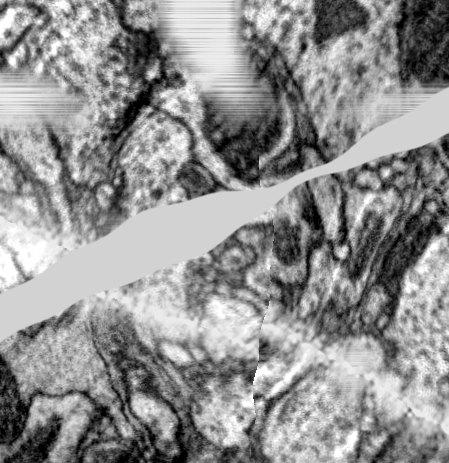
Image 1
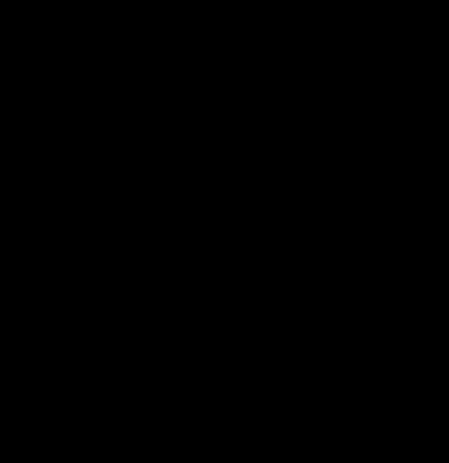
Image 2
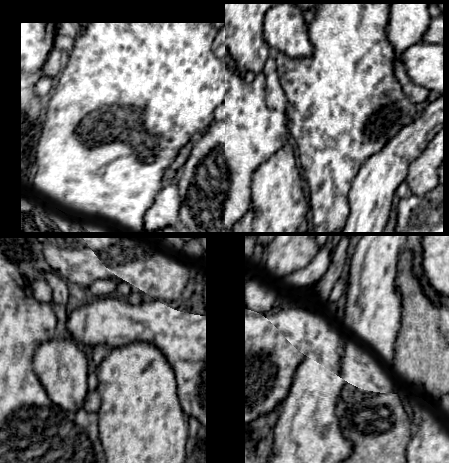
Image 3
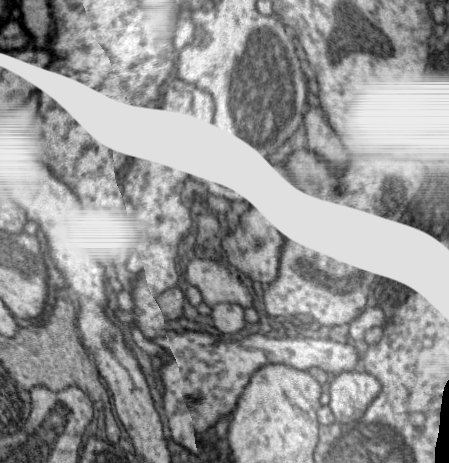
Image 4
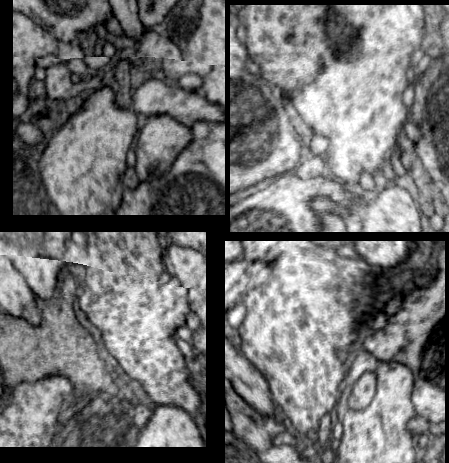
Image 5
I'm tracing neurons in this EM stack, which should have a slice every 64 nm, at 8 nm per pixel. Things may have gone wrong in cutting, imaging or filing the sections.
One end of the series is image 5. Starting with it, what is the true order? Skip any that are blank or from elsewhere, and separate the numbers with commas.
5, 1, 4, 3

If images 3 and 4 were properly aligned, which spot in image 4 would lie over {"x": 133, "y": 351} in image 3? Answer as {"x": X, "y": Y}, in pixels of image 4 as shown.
{"x": 286, "y": 372}

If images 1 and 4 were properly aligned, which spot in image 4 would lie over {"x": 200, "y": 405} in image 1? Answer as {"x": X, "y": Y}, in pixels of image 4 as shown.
{"x": 177, "y": 407}

